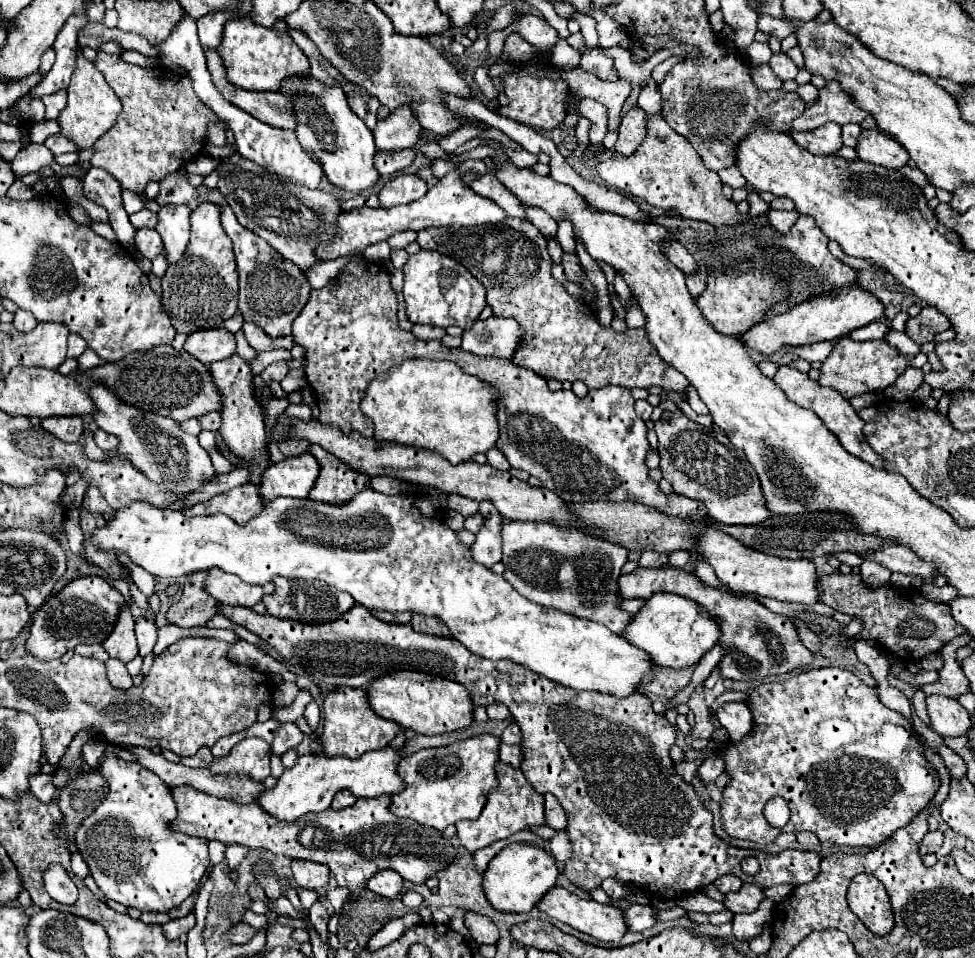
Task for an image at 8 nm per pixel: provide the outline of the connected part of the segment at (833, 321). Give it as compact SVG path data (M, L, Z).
M855 286L847 290L837 290L831 296L813 298L803 304L797 304L781 316L773 316L765 322L751 326L747 332L739 334L739 340L763 356L773 356L785 346L805 346L821 340L835 340L839 336L847 336L855 328L871 324L881 316L883 316L883 304L867 290Z

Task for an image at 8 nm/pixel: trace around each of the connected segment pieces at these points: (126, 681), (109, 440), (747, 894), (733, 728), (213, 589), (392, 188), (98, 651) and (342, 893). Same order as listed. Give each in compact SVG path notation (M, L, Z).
M109 658L105 662L105 668L107 668L107 678L109 678L109 682L111 682L113 688L117 688L117 690L129 690L133 686L131 678L127 676L127 668L125 668L125 664L121 660L111 660Z
M97 428L97 430L93 432L93 440L95 440L95 444L97 444L101 450L115 450L115 444L117 444L115 436L103 432L101 428Z
M743 884L743 888L739 892L731 892L731 894L725 894L723 898L723 904L727 910L731 910L733 914L737 912L753 912L759 902L763 900L763 890L761 888L755 888L755 884Z
M745 702L723 704L717 712L717 720L721 722L723 728L729 730L729 738L733 742L741 740L749 732L749 728L753 726L753 716L751 716L749 706Z
M211 568L207 574L209 576L203 582L203 588L217 602L223 602L223 604L251 608L257 602L261 602L261 598L265 594L271 594L273 592L273 584L253 586L253 584L247 584L247 582L239 580L239 576L231 576L227 572L221 572L219 568Z
M399 174L389 182L385 182L377 198L383 208L391 208L391 206L415 202L423 198L425 192L427 192L427 184L417 174Z
M83 644L83 646L75 648L75 654L87 656L87 658L97 658L97 660L101 660L101 662L105 662L105 660L109 658L109 654L105 652L105 648L103 648L101 644L91 644L91 646Z
M337 887L330 891L327 895L327 899L331 903L335 912L339 912L342 908L344 901L349 897L350 892L343 887Z

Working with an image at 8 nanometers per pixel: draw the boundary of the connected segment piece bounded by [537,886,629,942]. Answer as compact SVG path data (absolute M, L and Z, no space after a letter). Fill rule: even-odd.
M559 886L549 890L537 906L551 920L561 920L561 922L573 926L575 930L593 936L599 942L619 942L623 938L623 934L629 930L621 908L615 908L613 904L599 904L599 902L591 900L591 898L581 898L581 896L577 896L577 894L573 894L573 892L565 890L565 888L559 888Z

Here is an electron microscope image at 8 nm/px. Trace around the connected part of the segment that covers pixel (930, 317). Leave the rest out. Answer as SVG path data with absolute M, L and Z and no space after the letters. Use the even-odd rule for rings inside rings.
M925 306L917 316L911 316L905 322L905 334L919 346L923 346L925 342L933 342L935 334L947 328L951 328L949 318L933 306Z

